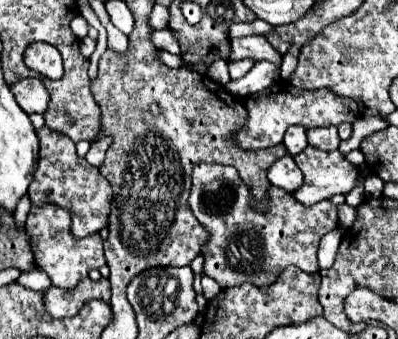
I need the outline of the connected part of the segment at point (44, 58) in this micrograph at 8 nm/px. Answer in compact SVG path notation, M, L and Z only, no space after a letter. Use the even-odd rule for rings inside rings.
M33 42L25 54L25 64L37 72L41 72L43 76L47 78L53 78L53 80L59 80L63 76L63 64L61 64L61 54L45 44L45 42Z

